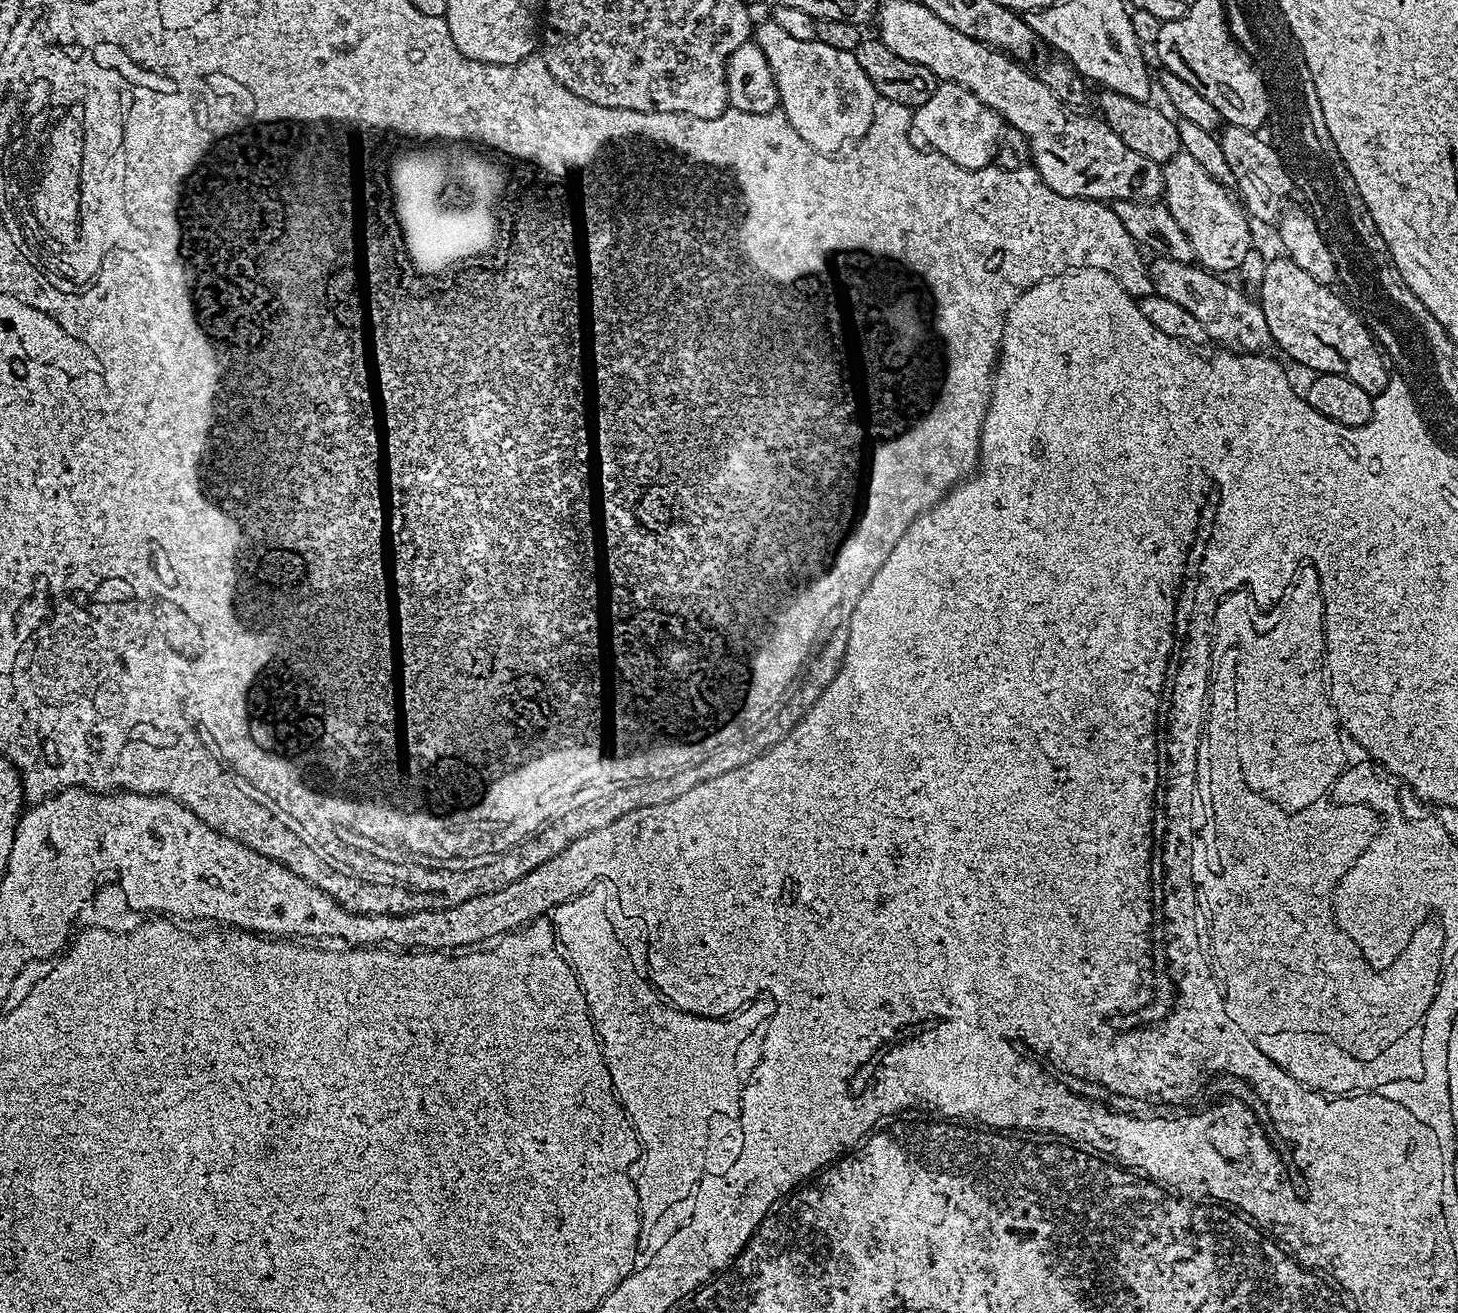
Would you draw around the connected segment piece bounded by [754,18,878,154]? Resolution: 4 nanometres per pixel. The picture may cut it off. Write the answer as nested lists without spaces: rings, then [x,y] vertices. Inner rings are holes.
[[[770,18],[765,19],[765,24],[757,23],[754,28],[754,42],[766,54],[766,62],[770,62],[770,70],[774,74],[774,82],[778,86],[780,102],[779,111],[783,119],[798,130],[800,137],[806,141],[815,152],[825,154],[839,153],[839,148],[844,143],[855,145],[870,130],[872,115],[877,102],[877,94],[870,78],[866,78],[866,70],[858,66],[855,52],[846,50],[833,50],[831,46],[822,46],[817,40],[803,40],[794,38],[782,30]]]

